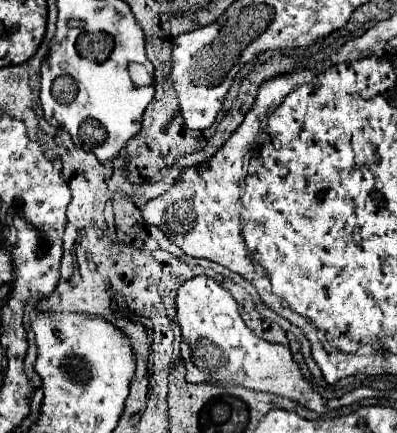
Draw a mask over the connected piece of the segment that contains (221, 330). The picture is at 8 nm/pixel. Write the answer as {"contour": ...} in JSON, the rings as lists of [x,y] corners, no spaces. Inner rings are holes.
{"contour":[[[193,277],[177,291],[177,323],[183,333],[181,355],[187,367],[189,383],[219,381],[227,385],[241,385],[253,391],[267,391],[297,401],[299,405],[325,413],[325,401],[301,377],[289,347],[269,343],[257,337],[241,319],[233,295],[209,277]]]}

